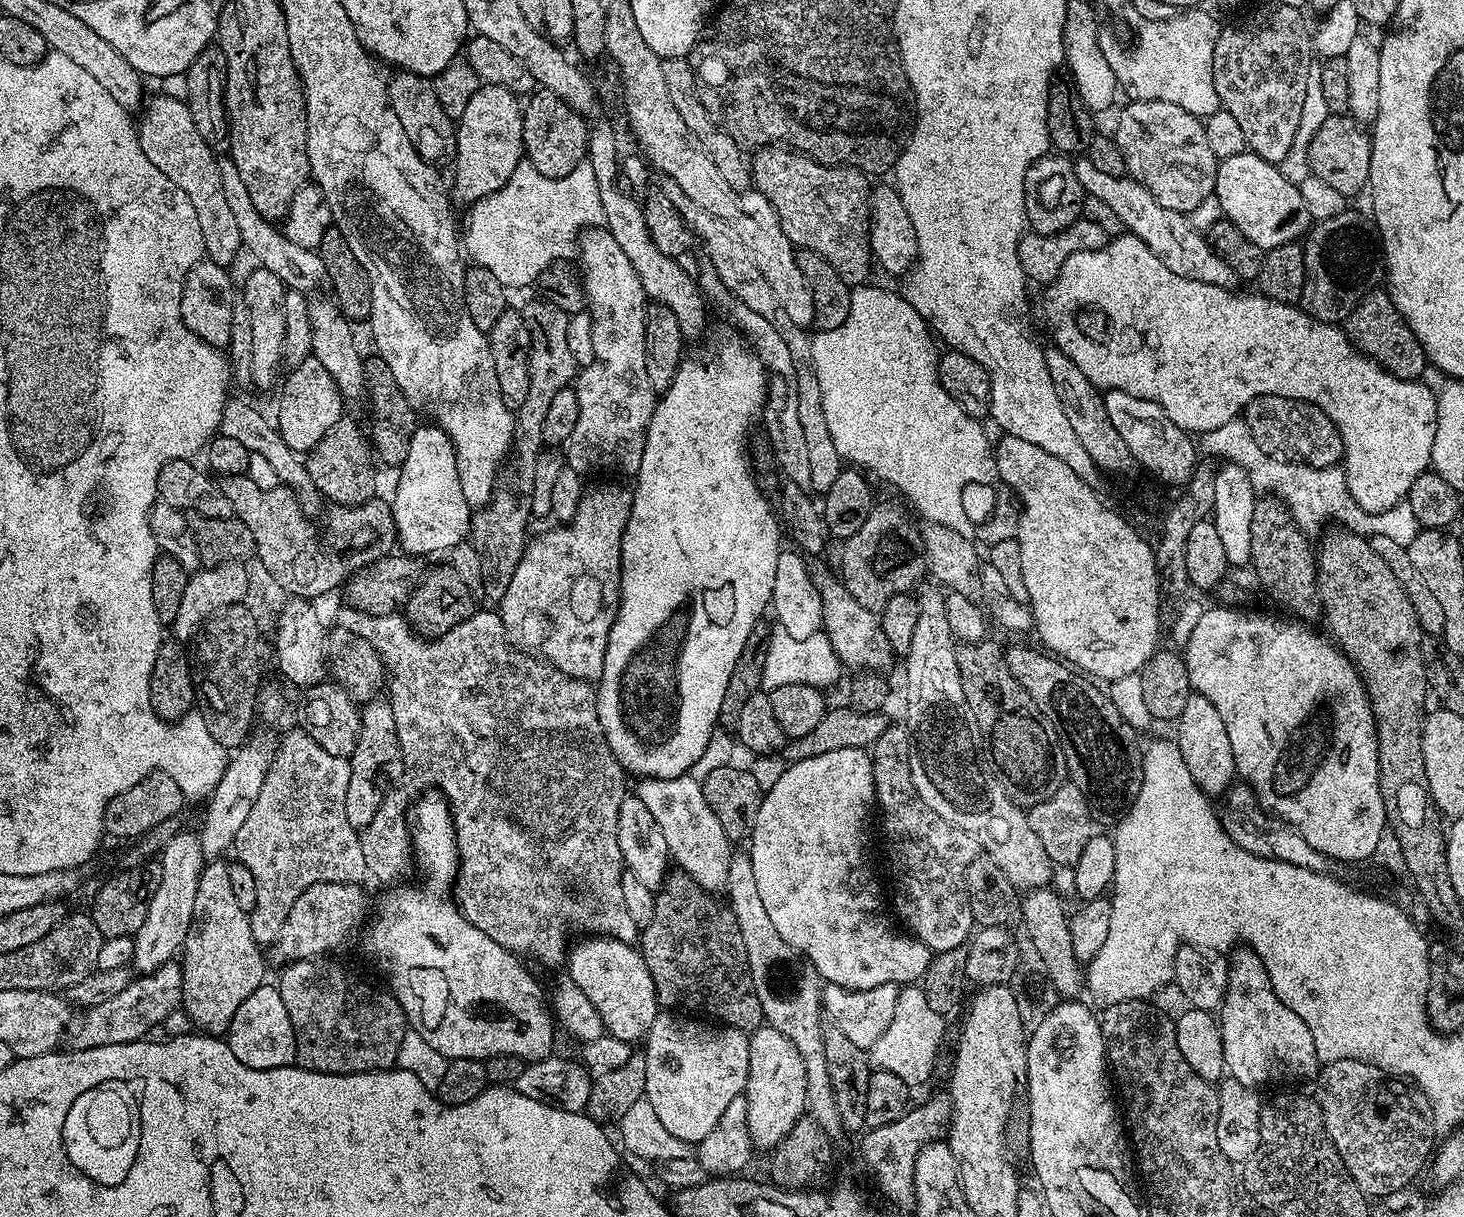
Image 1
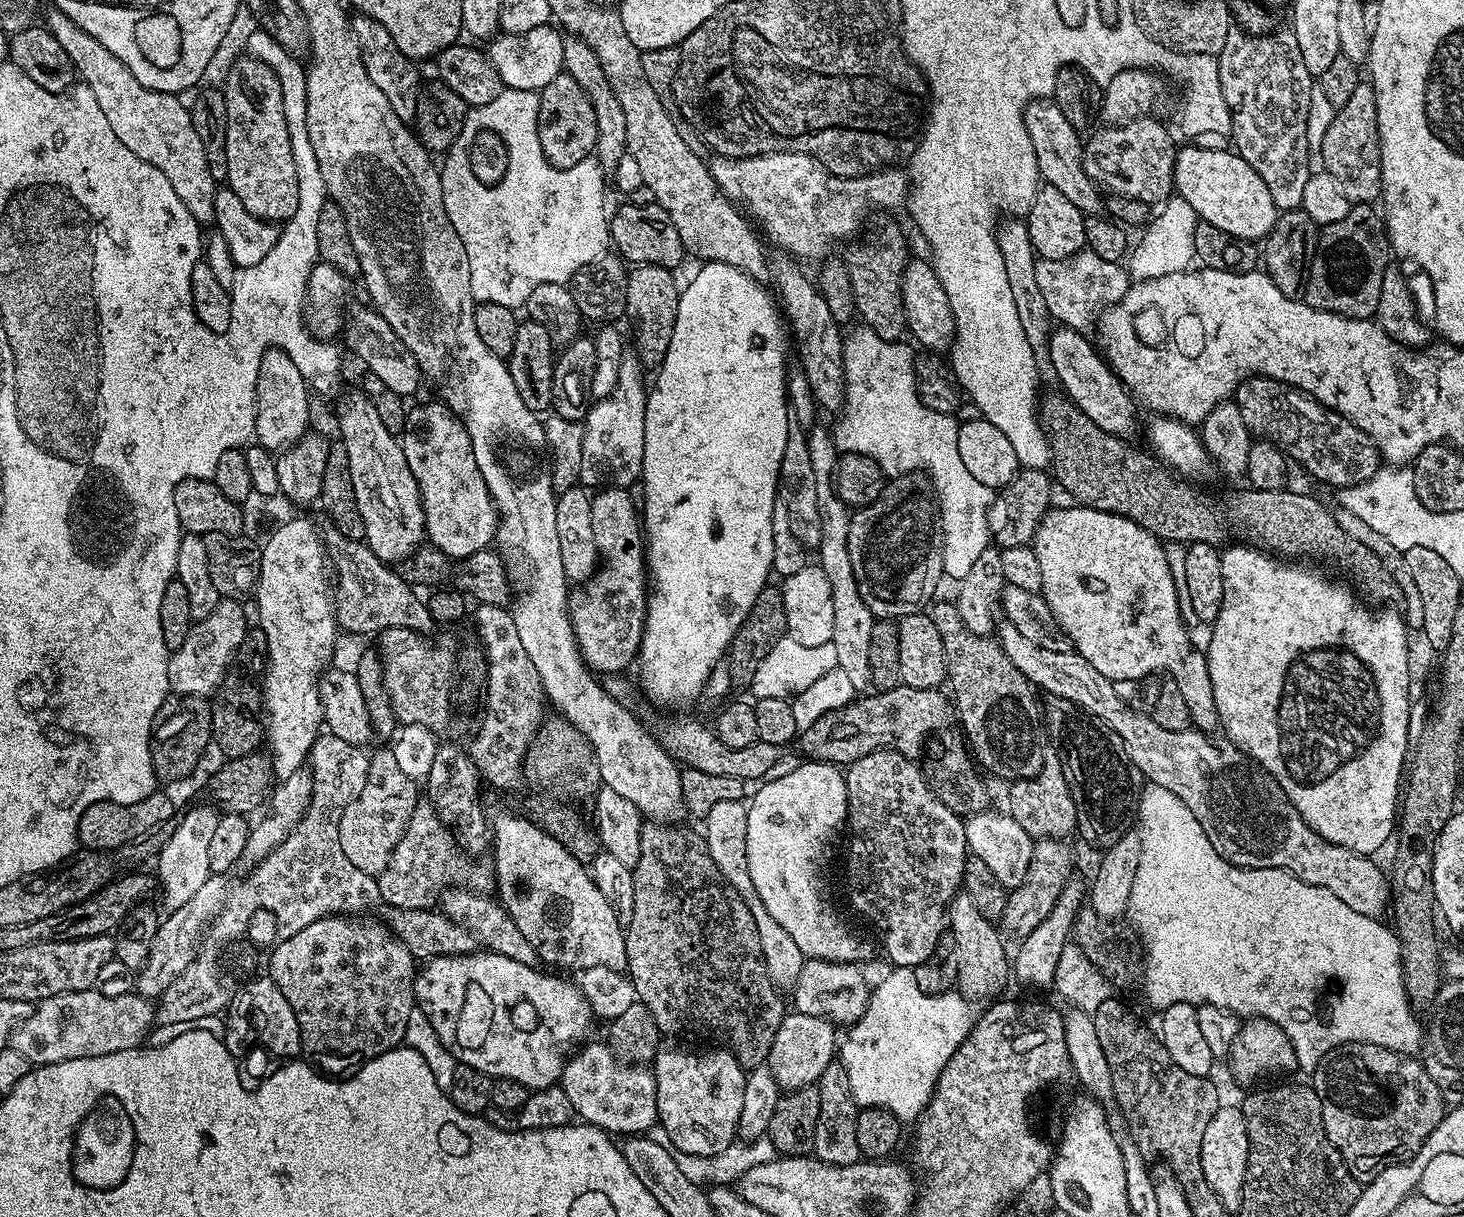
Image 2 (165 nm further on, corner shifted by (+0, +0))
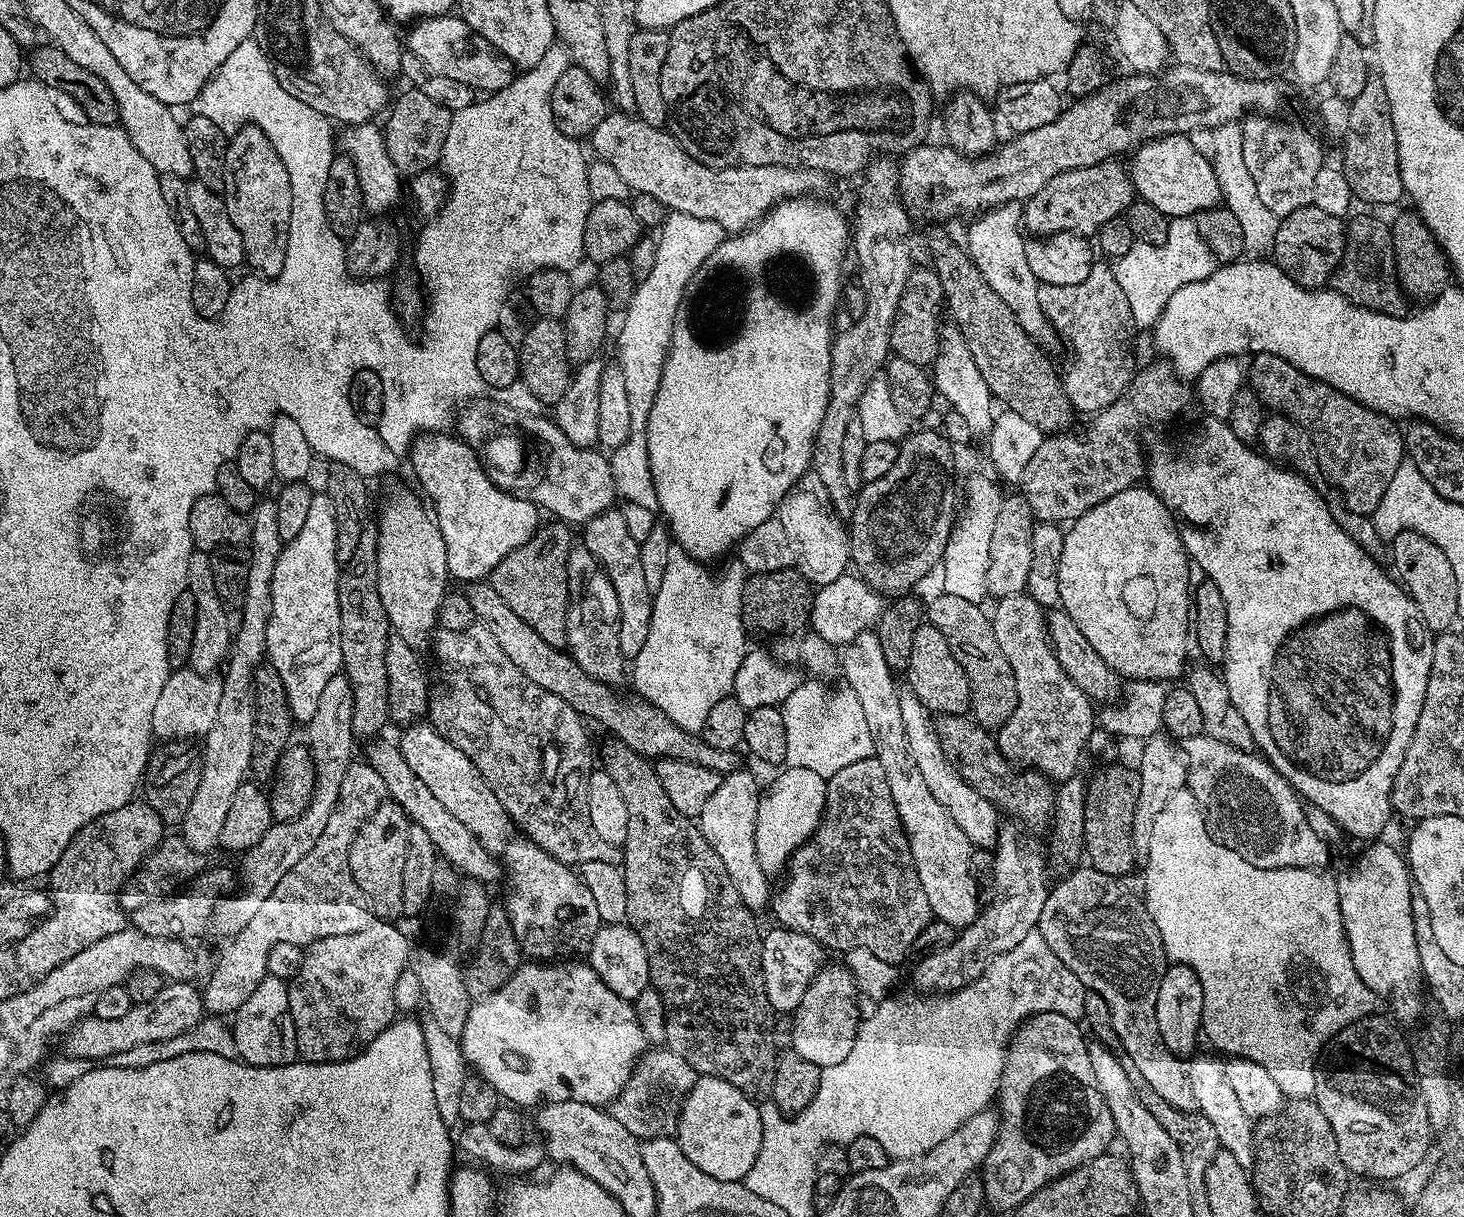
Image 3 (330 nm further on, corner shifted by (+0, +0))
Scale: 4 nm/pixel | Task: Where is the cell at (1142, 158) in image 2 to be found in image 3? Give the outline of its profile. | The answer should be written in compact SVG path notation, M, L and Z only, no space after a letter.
M1119 159L1103 160L1094 166L1082 166L1078 170L1066 170L1038 194L1026 201L1022 208L1022 228L1029 237L1053 236L1059 232L1077 232L1080 236L1095 237L1100 227L1113 220L1115 216L1124 216L1134 201L1134 189L1129 169L1120 165Z

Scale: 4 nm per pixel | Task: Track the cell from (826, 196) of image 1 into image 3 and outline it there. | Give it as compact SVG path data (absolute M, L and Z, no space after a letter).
M928 266L913 267L890 330L891 355L906 358L906 362L914 362L914 366L922 369L935 364L936 355L940 353L940 308L942 312L944 307L944 291L938 274Z

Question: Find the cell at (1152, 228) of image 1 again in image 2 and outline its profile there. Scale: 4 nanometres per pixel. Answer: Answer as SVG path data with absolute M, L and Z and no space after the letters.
M1051 99L1034 100L1024 112L1026 130L1030 140L1034 142L1034 154L1038 158L1040 179L1047 187L1059 190L1078 206L1078 210L1085 214L1096 214L1101 211L1102 197L1097 184L1084 173L1084 145L1081 133L1070 126L1066 114L1058 110L1058 106Z

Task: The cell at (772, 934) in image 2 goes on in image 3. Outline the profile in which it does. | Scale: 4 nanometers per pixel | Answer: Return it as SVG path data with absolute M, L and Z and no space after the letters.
M737 770L729 772L721 779L718 790L710 794L706 806L702 806L698 817L700 832L710 842L714 854L722 858L722 866L726 866L726 874L730 874L730 882L734 882L734 890L742 898L749 910L754 914L769 907L774 895L773 889L768 889L769 877L758 866L756 857L756 819L762 788L756 785L756 780L748 772Z

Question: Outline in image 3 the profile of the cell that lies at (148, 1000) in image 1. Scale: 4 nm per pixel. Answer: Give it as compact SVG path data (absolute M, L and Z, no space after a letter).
M356 760L346 772L346 778L342 781L342 794L338 794L338 806L334 806L334 814L330 814L330 822L326 822L326 830L322 830L322 838L314 842L314 850L294 866L274 886L270 898L262 902L258 909L258 914L250 918L250 922L237 934L231 937L228 952L220 956L220 961L215 961L210 975L203 981L202 995L204 997L204 1011L216 1018L231 1017L254 994L258 982L262 982L264 977L269 975L267 970L267 958L272 947L278 943L294 943L307 946L318 942L322 938L334 938L334 934L354 934L355 931L364 930L366 926L372 924L374 913L372 906L362 893L361 887L354 880L354 876L348 865L348 855L353 838L358 829L368 820L370 814L387 799L385 783L379 777L378 772L367 761Z

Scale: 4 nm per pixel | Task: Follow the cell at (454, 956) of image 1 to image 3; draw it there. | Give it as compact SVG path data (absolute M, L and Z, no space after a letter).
M524 962L512 973L512 977L505 982L496 992L489 996L481 996L472 1005L466 1018L466 1026L462 1026L462 1034L458 1037L460 1049L468 1062L469 1069L475 1075L481 1076L494 1090L500 1092L501 1097L509 1105L515 1106L521 1110L539 1109L545 1104L561 1104L567 1100L574 1102L586 1102L597 1106L608 1106L616 1099L621 1090L627 1086L627 1080L636 1066L636 1061L646 1051L646 1041L642 1034L642 1026L638 1026L638 1018L633 1001L618 998L602 978L593 970L591 964L581 962L581 964L572 964L576 962Z

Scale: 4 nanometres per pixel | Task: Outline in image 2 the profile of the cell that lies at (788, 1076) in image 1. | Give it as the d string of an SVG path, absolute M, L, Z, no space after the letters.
M798 1011L785 1015L778 1026L778 1034L774 1034L774 1042L770 1046L770 1054L766 1066L774 1074L776 1084L782 1090L811 1088L817 1083L820 1075L833 1064L838 1052L837 1029L825 1016L807 1016Z

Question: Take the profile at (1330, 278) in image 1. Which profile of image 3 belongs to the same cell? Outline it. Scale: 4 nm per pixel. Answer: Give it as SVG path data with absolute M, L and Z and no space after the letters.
M1355 216L1347 221L1344 253L1331 278L1331 287L1339 296L1346 297L1360 308L1372 308L1387 316L1404 316L1406 297L1396 277L1396 251L1392 245L1391 227L1376 216Z

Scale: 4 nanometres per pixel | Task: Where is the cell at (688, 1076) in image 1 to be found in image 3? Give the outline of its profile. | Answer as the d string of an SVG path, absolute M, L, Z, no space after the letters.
M700 1076L695 1086L680 1105L680 1117L677 1122L674 1139L680 1144L682 1154L698 1166L698 1170L710 1174L710 1178L718 1178L722 1182L740 1182L754 1166L754 1158L762 1150L762 1118L760 1117L760 1104L752 1100L738 1086L730 1086L717 1076Z

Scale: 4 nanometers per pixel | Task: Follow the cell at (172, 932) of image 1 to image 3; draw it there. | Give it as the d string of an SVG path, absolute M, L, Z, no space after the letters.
M261 499L252 509L250 516L252 553L247 553L246 556L248 562L246 598L238 612L241 616L240 625L235 625L232 647L222 672L224 685L222 699L218 702L218 714L214 717L214 726L210 726L208 733L202 737L204 754L202 753L201 759L201 776L195 781L197 789L182 823L185 842L201 854L208 854L212 847L215 849L219 845L222 825L226 813L230 811L230 802L234 799L238 786L246 782L252 766L252 751L256 745L254 678L266 660L260 655L260 649L265 642L264 628L271 614L271 578L274 576L274 566L278 562L282 541L278 534L276 521L278 510L275 499Z

